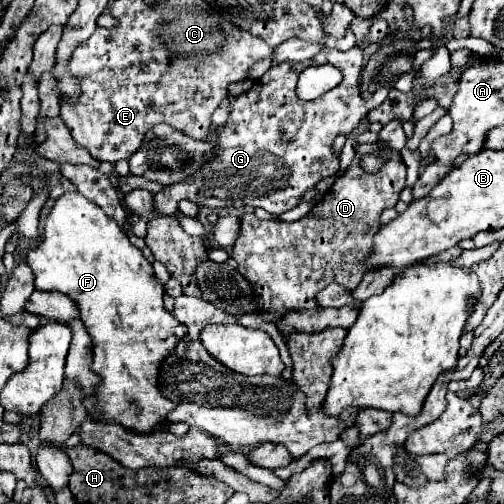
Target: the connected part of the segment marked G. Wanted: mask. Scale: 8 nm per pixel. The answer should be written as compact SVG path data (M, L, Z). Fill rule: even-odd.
M324 47L314 59L308 61L278 63L268 69L252 89L230 101L230 115L224 127L218 129L214 157L204 169L198 169L198 177L166 185L154 195L154 209L160 215L178 215L178 203L182 199L194 201L204 207L262 207L272 215L282 215L294 209L304 191L312 189L320 179L338 173L338 155L334 151L334 139L342 131L352 131L366 117L368 107L360 95L358 85L338 85L314 101L302 101L296 95L298 75L312 65L330 63L338 67L346 81L358 83L364 65L362 51L352 47L348 51Z

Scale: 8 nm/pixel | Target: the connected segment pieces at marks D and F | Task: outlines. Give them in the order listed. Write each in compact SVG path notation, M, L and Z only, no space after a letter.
M376 143L356 145L354 157L358 159L350 163L344 175L338 177L332 189L322 197L320 203L312 207L306 217L294 223L284 223L278 219L262 221L254 213L246 213L242 217L242 233L232 247L232 257L238 261L238 271L242 273L242 277L246 277L246 281L252 285L260 309L272 309L272 313L288 313L288 309L316 309L316 295L326 285L336 281L348 291L354 291L358 287L364 275L364 257L372 253L372 239L374 233L380 229L380 213L386 207L394 207L400 191L406 187L406 165L398 151L384 149L390 159L378 173L372 175L360 167L360 157L364 157L366 153L382 153L382 149Z
M64 193L46 217L42 243L36 249L30 249L26 259L36 275L36 289L60 291L76 301L80 307L80 319L88 333L92 333L92 371L100 375L100 385L96 385L94 397L96 405L100 405L100 413L104 413L104 417L94 417L94 421L116 423L136 433L154 433L156 425L168 425L166 415L174 405L162 397L158 373L164 357L168 357L186 335L186 327L164 309L164 285L156 279L154 269L144 259L142 251L128 241L126 233L116 221L112 221L112 217L108 217L98 205L92 205L92 201L82 193Z

